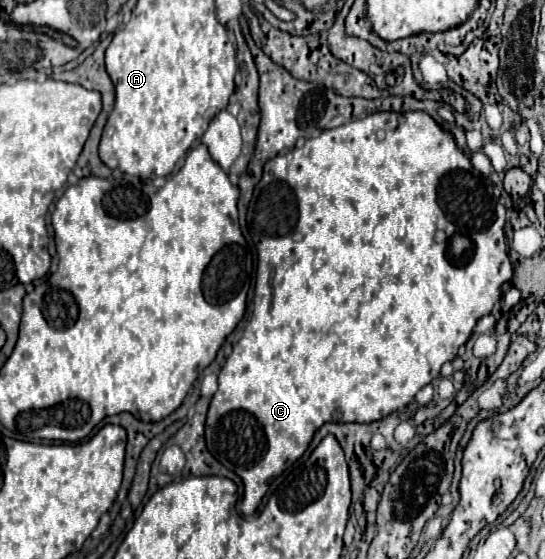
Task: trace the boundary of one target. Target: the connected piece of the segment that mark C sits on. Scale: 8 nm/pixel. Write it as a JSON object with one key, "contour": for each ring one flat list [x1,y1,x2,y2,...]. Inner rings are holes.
{"contour":[[377,112,377,114,371,114,367,118,361,118,361,120,351,120,339,128,333,128,333,130,325,130,321,136,317,138,311,138,305,142,303,148,293,148,285,154,279,154,275,158,271,158,267,164,265,164,265,172,263,172,263,178,261,182,257,184,255,192,253,192,253,200,249,204,249,232,251,232,251,238,257,246,257,284,259,284,259,292,257,292,257,284,255,284,255,298,253,298,253,318,249,322,249,326,245,328,241,340,235,344,231,356,227,358,225,366,221,368,219,372,219,390,215,392,215,400,211,400,211,406,209,406,209,414,207,414,207,426,205,426,205,440,207,440,207,448,209,452,229,470,233,470,245,484,245,492,243,492,243,502,241,502,241,512,251,516,255,514,255,510,259,508,265,492,269,490,269,480,273,476,279,476,283,470,287,470,289,464,293,464,295,460,299,460,303,456,303,452,307,450,309,442,313,440,313,434,317,428,321,428,325,422,375,422,375,420,381,420,385,416,389,416,391,412,407,406,415,394,431,384,433,380,439,378,439,370,445,362,451,362,459,348,465,346,465,342,469,340,475,324,479,318,491,314,491,308,499,302,501,298,501,286,505,282,511,280,513,276,513,268,511,268,511,262,509,262,509,256,507,256,507,238,505,238,505,212,497,212,497,204,493,200,493,196,489,194,487,190,487,184,485,184,485,178,475,172,475,168,471,166,469,158,457,148,455,144,455,138,451,132,443,130,429,114,425,112,405,112,405,114,395,114,395,112],[441,230,445,232,447,240,443,244,437,244,435,242,435,232]]}

